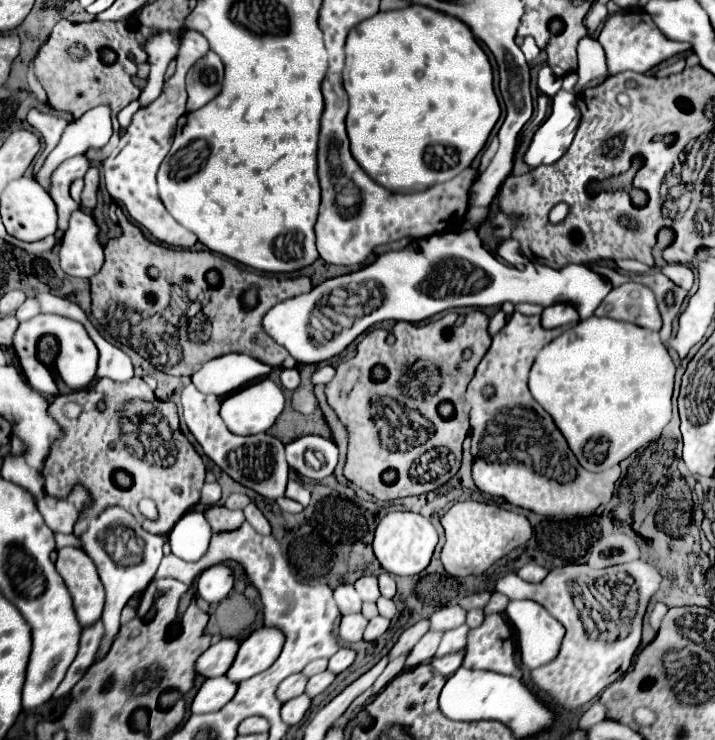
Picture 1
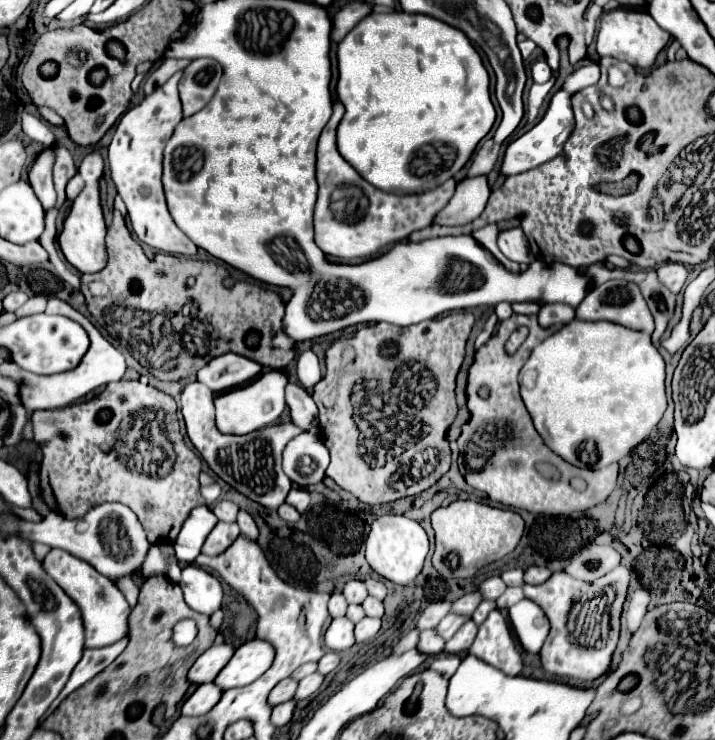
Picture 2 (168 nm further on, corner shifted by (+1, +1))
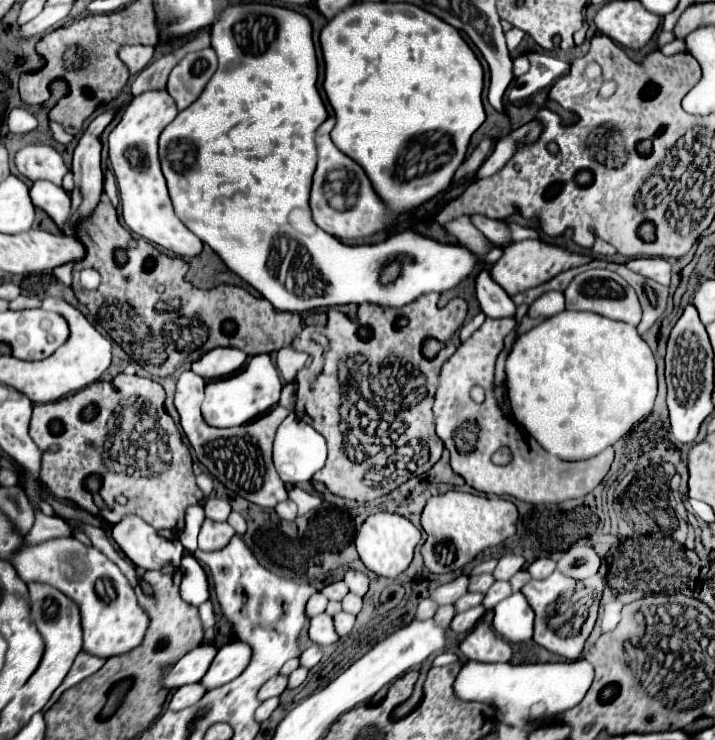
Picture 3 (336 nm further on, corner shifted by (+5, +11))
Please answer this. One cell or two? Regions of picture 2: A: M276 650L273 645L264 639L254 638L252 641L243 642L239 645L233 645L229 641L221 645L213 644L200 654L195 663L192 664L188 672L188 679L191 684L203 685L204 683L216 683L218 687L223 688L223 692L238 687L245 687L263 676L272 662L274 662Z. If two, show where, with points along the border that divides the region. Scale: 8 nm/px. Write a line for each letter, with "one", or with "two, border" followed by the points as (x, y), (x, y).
A: two, border (236, 645), (231, 657), (217, 673), (213, 682)

